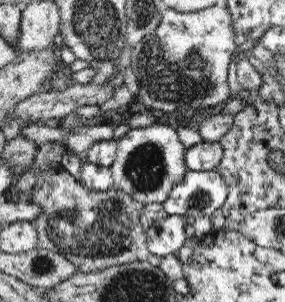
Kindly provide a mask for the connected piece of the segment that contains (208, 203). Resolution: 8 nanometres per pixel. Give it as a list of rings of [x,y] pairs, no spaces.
[[[187,170],[161,205],[167,214],[188,214],[198,218],[210,216],[221,208],[228,194],[226,181],[216,171]]]

